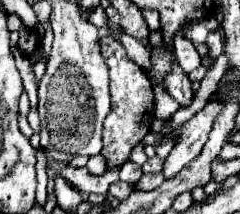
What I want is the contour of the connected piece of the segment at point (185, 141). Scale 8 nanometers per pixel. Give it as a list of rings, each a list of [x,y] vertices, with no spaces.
[[[212,100],[204,106],[204,110],[200,110],[194,118],[190,118],[186,124],[182,124],[182,128],[178,132],[178,144],[174,146],[170,156],[164,160],[162,174],[166,180],[170,176],[176,176],[186,164],[190,164],[190,160],[194,160],[198,156],[204,142],[208,140],[208,132],[220,110],[222,110],[222,104],[218,100]]]

